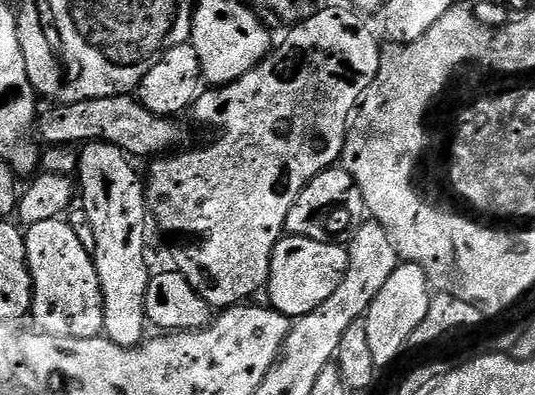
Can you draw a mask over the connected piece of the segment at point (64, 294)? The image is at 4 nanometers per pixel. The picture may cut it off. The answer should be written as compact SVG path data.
M65 219L36 222L24 232L27 265L34 283L32 319L47 336L92 340L104 332L104 298L94 257L84 250L77 231Z

